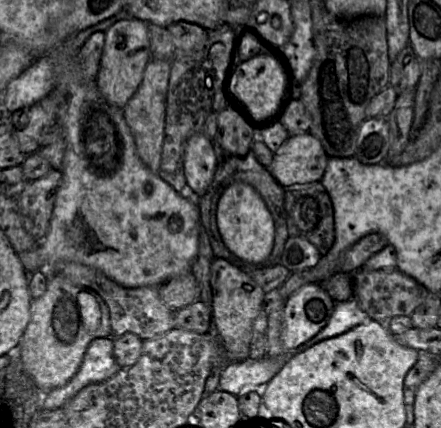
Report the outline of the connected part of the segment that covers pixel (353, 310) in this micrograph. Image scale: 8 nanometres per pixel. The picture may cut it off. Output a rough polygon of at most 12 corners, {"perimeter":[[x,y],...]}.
{"perimeter":[[354,297],[337,302],[327,325],[310,341],[336,337],[372,319]]}

